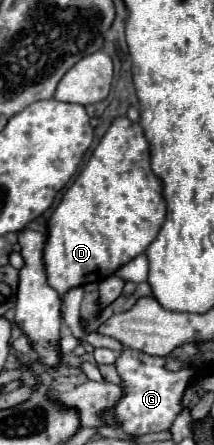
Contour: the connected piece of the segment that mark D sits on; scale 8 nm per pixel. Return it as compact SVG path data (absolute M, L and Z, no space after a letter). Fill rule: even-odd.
M117 117L107 133L101 137L91 159L75 179L75 183L61 197L57 209L47 219L47 241L43 249L43 263L47 273L47 283L59 293L67 289L81 287L87 283L99 283L113 275L121 265L129 263L155 241L167 213L167 203L163 199L163 183L151 171L151 153L145 139L143 127L129 121L127 117Z

